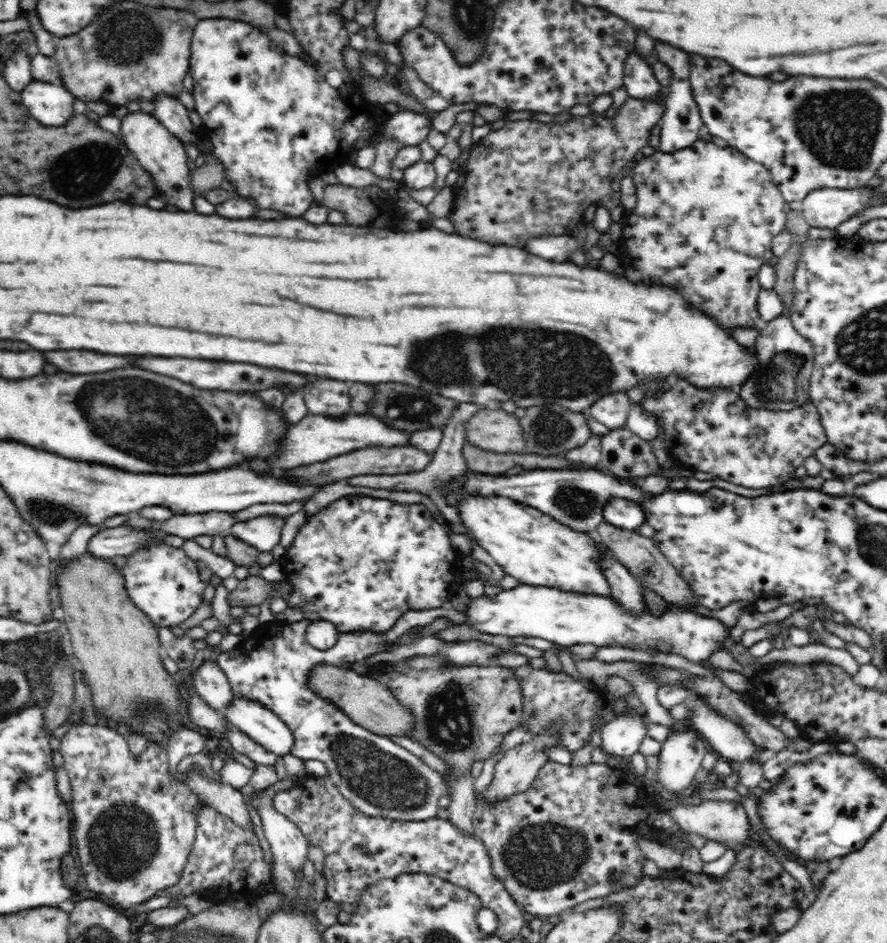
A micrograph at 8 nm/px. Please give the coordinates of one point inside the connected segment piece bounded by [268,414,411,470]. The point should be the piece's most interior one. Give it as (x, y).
(317, 438)

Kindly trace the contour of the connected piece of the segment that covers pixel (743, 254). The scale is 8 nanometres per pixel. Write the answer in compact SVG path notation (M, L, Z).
M698 139L692 146L677 150L676 152L668 153L662 151L654 151L652 155L640 155L637 158L637 164L632 169L631 177L636 183L636 195L638 202L636 206L627 211L622 219L622 237L619 240L619 245L626 251L625 259L621 261L627 266L642 273L644 284L646 280L652 284L662 284L662 286L676 289L677 292L682 292L682 295L690 302L697 310L702 313L708 313L710 317L718 321L720 327L726 329L730 333L730 329L734 327L742 328L764 328L767 322L760 317L757 310L757 301L762 285L759 283L758 274L760 268L764 264L764 254L771 250L771 244L774 237L780 235L786 226L787 215L793 205L784 200L777 184L774 184L770 171L763 165L744 156L738 149L734 147L720 147L714 144L711 140Z

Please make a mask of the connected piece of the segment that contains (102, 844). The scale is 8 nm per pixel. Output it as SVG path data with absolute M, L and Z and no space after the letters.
M84 722L72 726L61 738L59 752L62 753L63 767L69 777L71 825L87 888L110 898L116 907L125 911L144 904L158 895L160 890L178 884L193 848L196 806L202 800L186 784L176 782L170 776L167 751L150 740L146 750L136 757L129 752L124 730L105 727L102 722L100 726L96 722Z

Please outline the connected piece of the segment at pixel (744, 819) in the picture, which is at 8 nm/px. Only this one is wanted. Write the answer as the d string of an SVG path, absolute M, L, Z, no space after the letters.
M704 800L697 805L676 806L666 812L675 819L676 827L685 833L695 832L708 841L717 840L720 844L724 844L728 851L741 849L742 844L750 838L751 825L741 801Z

